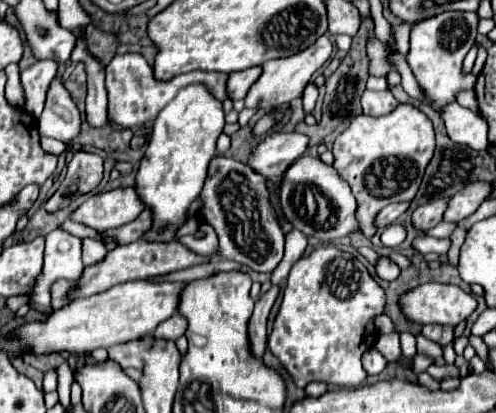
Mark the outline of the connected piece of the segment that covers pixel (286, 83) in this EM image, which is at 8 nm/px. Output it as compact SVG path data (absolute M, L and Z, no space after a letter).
M322 35L322 39L318 39L316 43L312 43L306 51L300 51L298 55L290 55L284 59L272 59L264 63L264 71L258 79L258 83L254 83L254 87L248 91L246 97L246 107L260 107L260 109L274 109L278 105L290 103L294 99L300 99L306 85L310 83L312 75L330 59L332 55L332 43L328 39L328 35Z

